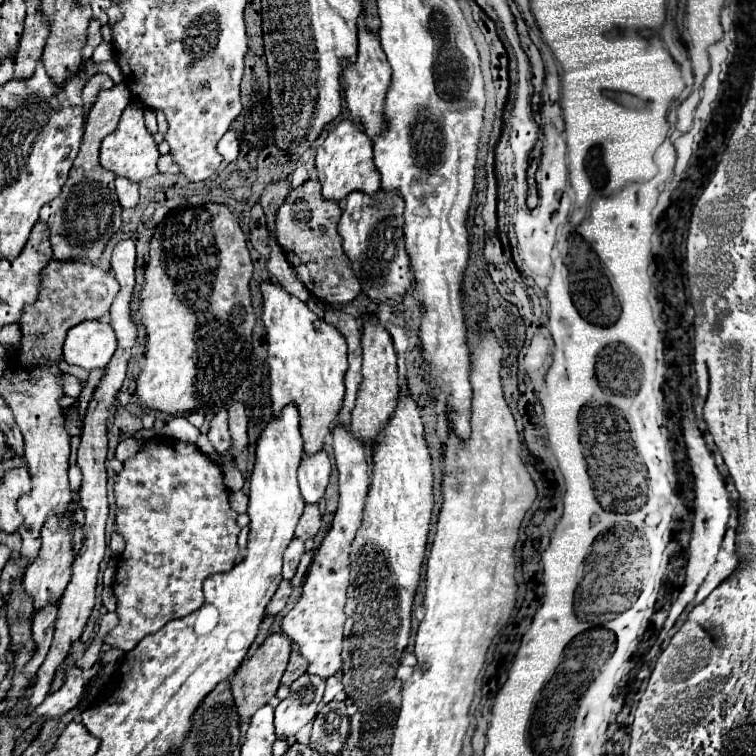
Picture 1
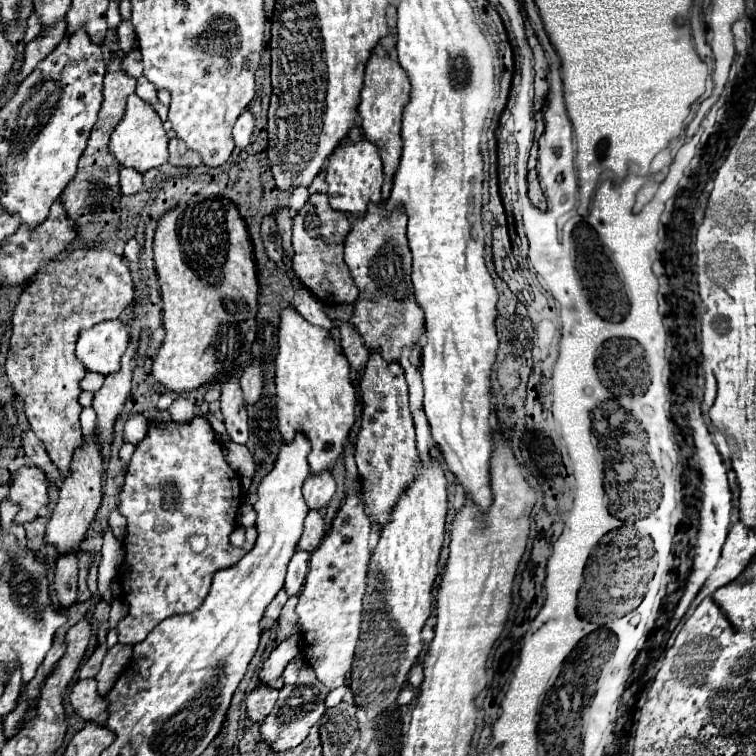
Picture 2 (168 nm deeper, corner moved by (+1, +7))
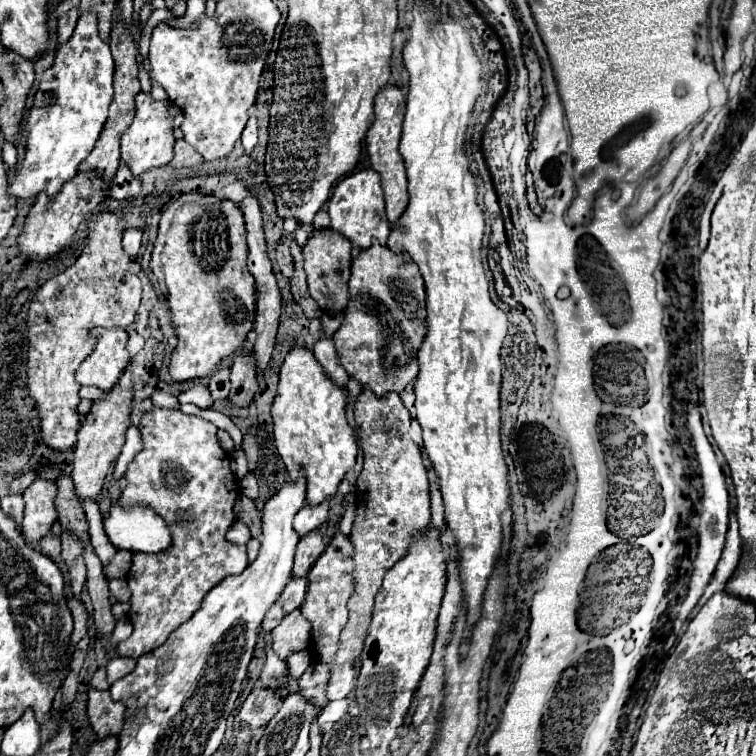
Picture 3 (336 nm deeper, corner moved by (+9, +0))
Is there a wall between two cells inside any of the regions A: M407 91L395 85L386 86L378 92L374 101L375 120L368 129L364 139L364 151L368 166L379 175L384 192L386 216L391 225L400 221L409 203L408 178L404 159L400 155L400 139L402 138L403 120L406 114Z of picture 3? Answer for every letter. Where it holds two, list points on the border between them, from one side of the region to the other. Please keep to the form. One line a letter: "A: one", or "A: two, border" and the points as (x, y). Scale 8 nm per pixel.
A: one

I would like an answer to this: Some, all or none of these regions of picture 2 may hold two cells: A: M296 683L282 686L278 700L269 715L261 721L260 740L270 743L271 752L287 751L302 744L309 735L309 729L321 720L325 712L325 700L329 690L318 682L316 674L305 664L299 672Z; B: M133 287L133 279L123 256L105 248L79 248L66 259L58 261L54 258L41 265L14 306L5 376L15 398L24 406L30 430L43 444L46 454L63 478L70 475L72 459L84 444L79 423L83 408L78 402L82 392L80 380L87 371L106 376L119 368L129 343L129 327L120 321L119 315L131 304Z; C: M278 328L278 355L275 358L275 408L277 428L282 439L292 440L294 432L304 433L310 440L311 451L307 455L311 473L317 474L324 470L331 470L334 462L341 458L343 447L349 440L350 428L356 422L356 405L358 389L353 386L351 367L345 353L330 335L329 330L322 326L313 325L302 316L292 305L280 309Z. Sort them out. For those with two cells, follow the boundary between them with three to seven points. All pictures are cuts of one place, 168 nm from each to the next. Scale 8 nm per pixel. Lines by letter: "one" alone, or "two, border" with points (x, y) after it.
A: one
B: two, border (118, 318), (101, 320), (78, 333), (74, 353), (87, 370)
C: one

